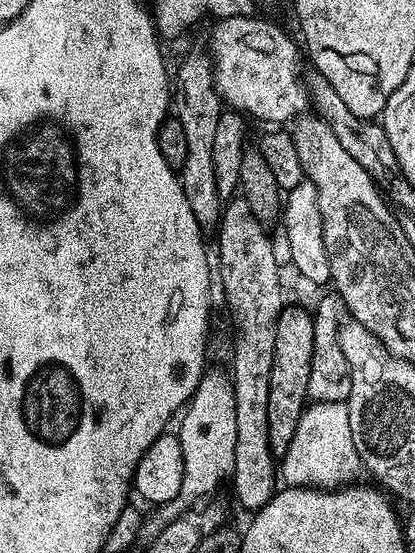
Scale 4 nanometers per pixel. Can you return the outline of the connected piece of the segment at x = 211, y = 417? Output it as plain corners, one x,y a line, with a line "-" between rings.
205,373
200,379
200,387
194,391
188,405
179,415
180,430
178,437
181,444
181,488
173,502
163,503
159,507
161,523
172,522
186,510
193,509
201,501
203,494
212,494
220,486
220,481
227,479
234,464
234,440
238,438
238,412
234,404
234,388
231,377
227,373

